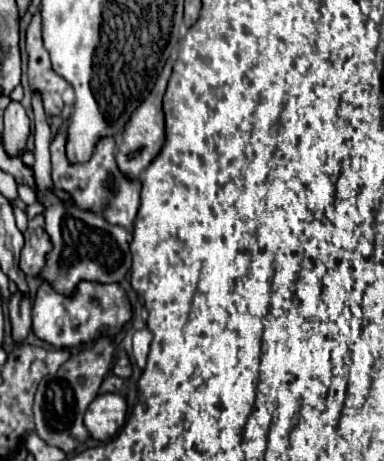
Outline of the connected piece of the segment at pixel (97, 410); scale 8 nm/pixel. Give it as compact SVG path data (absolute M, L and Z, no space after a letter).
M107 392L99 394L85 412L85 426L95 440L111 440L125 424L127 404L121 394Z

